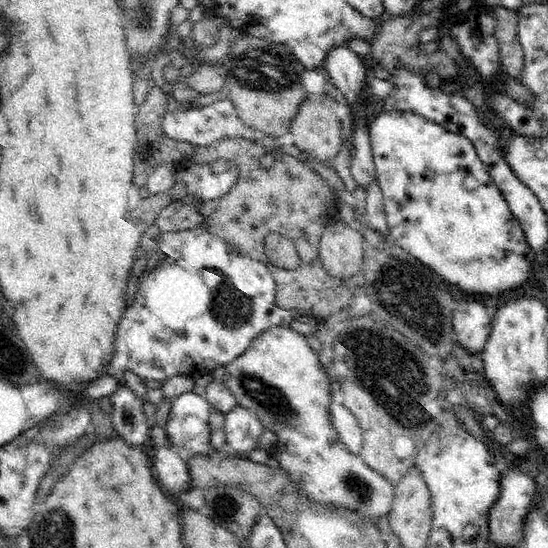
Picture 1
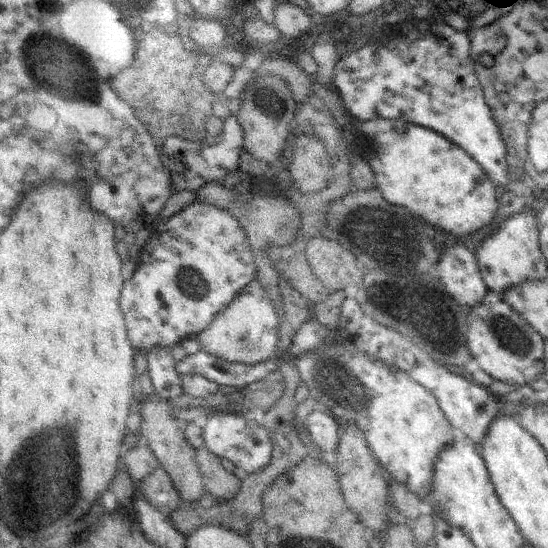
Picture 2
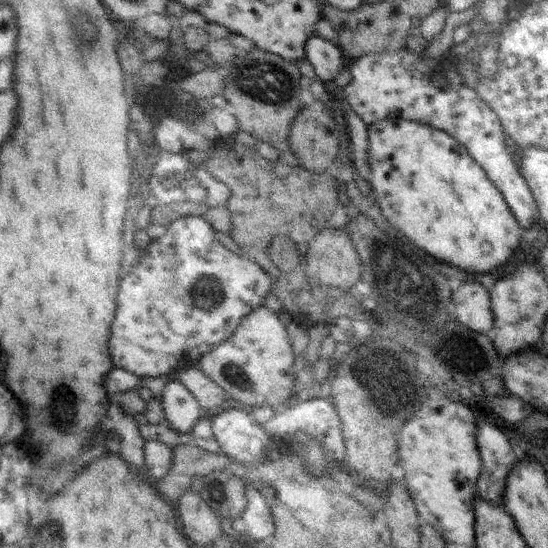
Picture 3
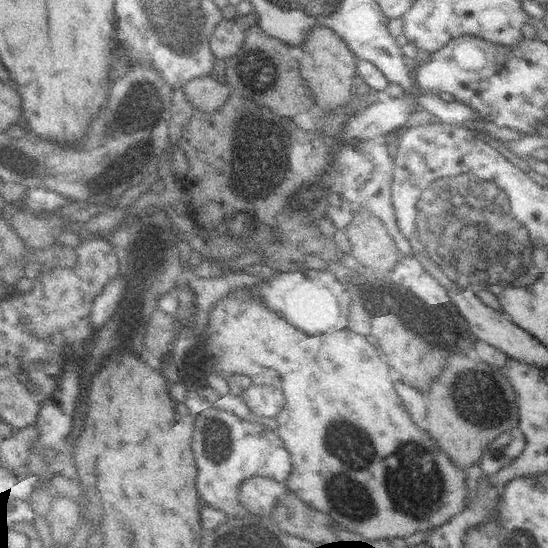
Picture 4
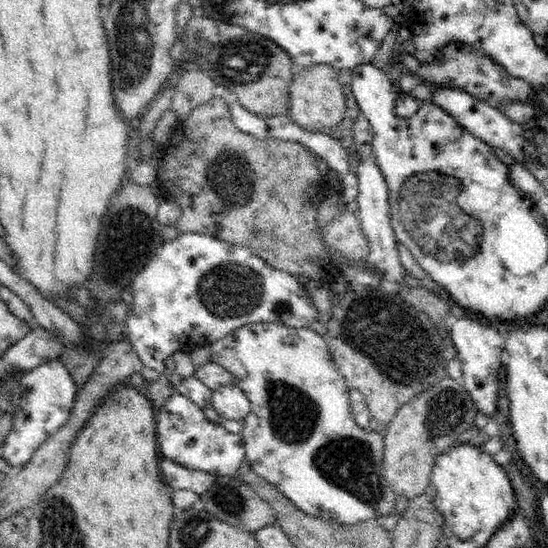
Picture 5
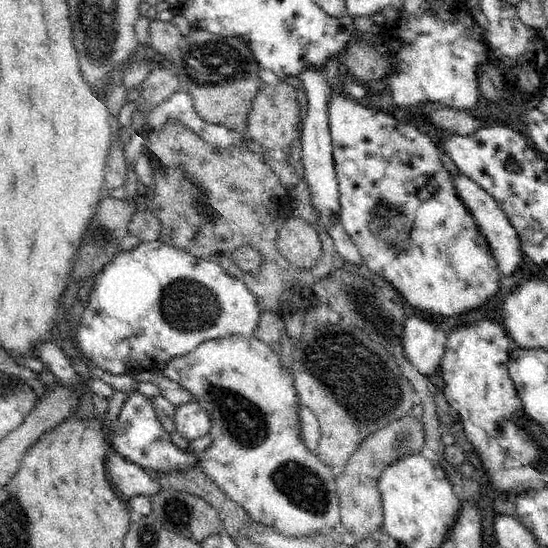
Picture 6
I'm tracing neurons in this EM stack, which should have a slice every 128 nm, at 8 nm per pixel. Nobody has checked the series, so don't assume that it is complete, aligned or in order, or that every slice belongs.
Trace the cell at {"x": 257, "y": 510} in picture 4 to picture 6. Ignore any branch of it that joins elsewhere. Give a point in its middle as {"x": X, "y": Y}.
{"x": 131, "y": 480}

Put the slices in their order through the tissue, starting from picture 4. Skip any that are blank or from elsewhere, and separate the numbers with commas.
4, 5, 6, 1, 3, 2

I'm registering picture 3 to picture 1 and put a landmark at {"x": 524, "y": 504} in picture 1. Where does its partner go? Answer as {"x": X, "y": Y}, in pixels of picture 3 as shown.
{"x": 516, "y": 486}

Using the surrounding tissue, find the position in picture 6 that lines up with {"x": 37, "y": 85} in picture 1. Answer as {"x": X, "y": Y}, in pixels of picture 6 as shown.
{"x": 12, "y": 91}

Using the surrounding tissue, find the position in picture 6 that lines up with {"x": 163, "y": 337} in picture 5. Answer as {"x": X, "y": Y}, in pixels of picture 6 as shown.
{"x": 126, "y": 351}

